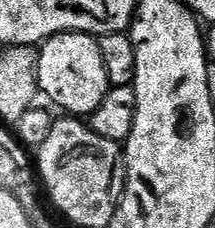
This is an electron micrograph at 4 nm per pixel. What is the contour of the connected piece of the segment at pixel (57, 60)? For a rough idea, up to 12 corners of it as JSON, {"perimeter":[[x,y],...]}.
{"perimeter":[[58,34],[38,50],[38,89],[89,116],[111,87],[98,38]]}

